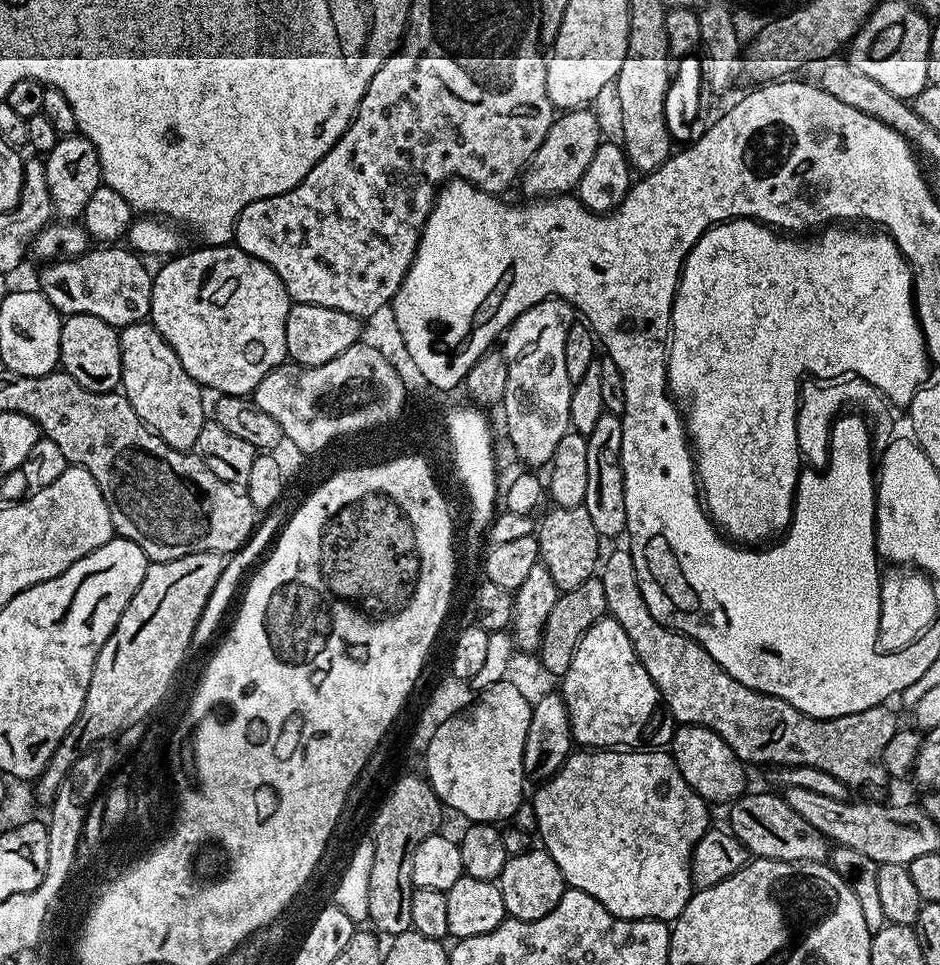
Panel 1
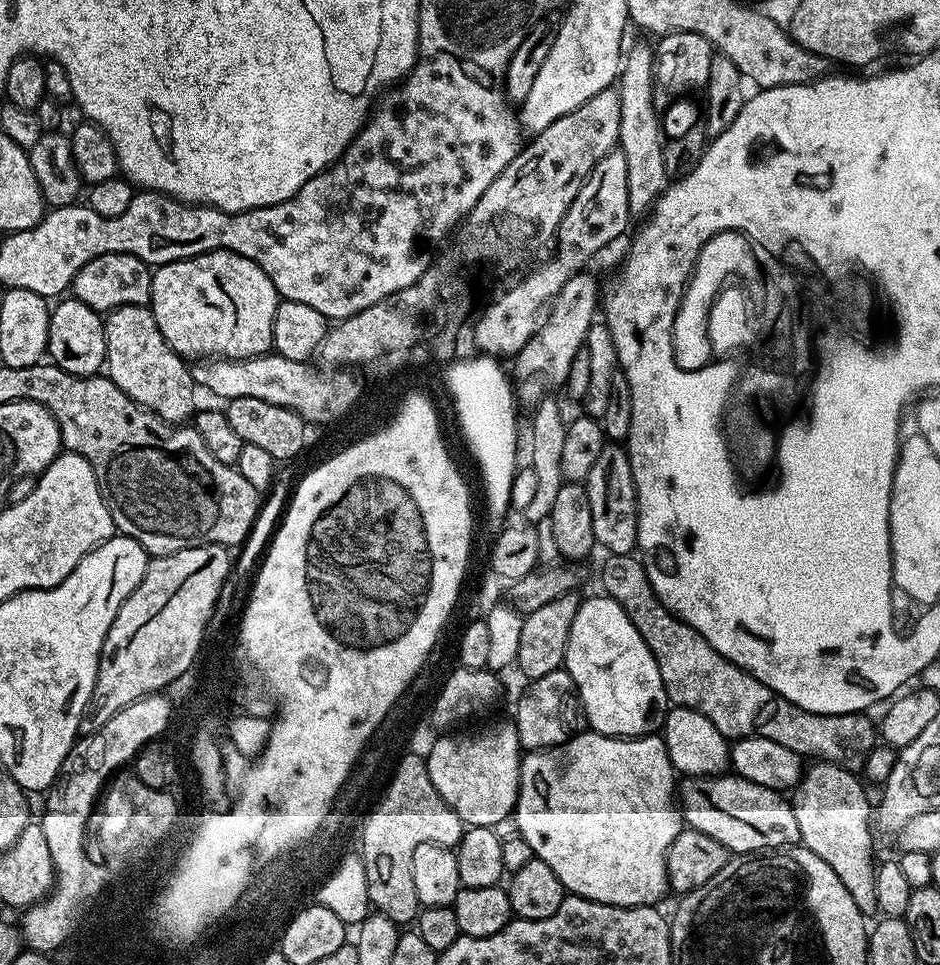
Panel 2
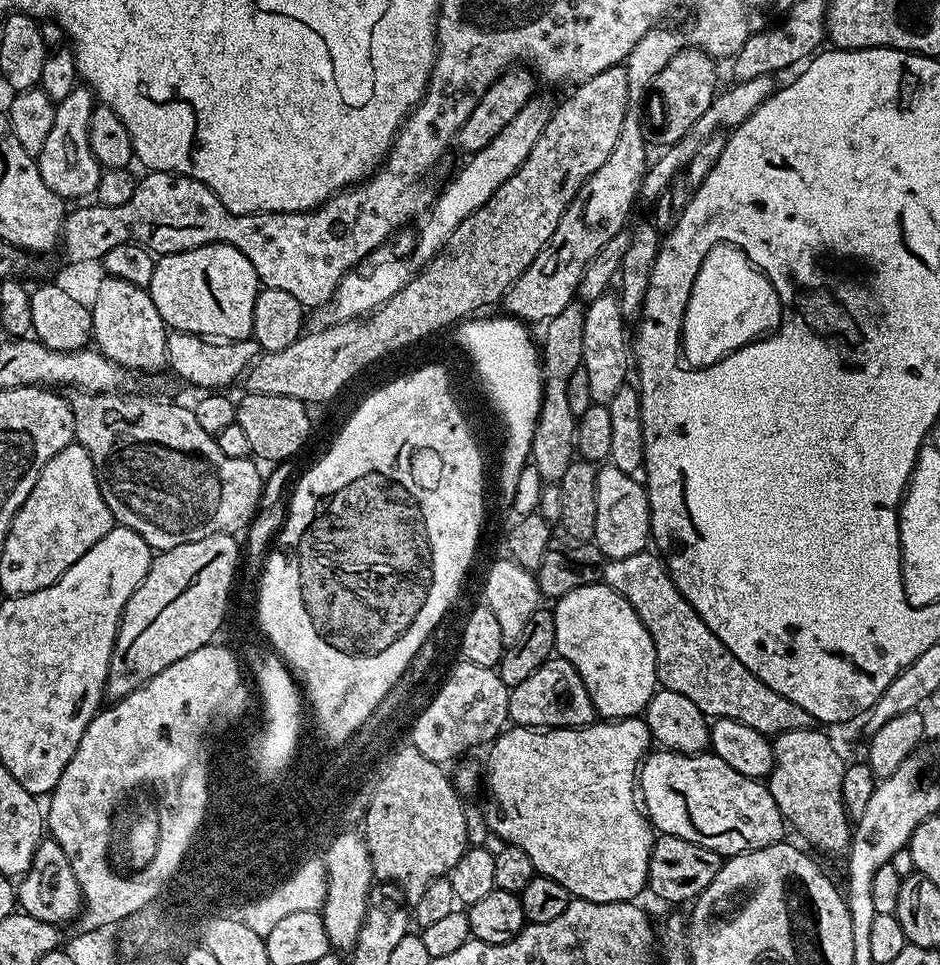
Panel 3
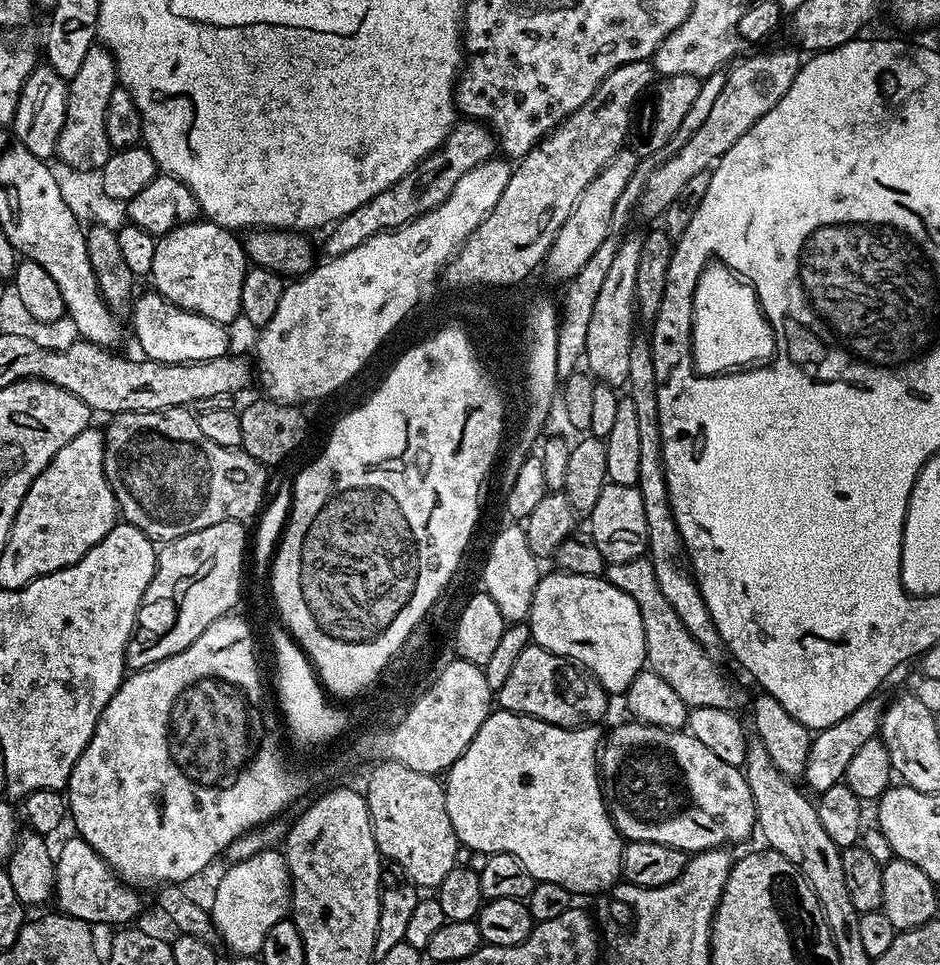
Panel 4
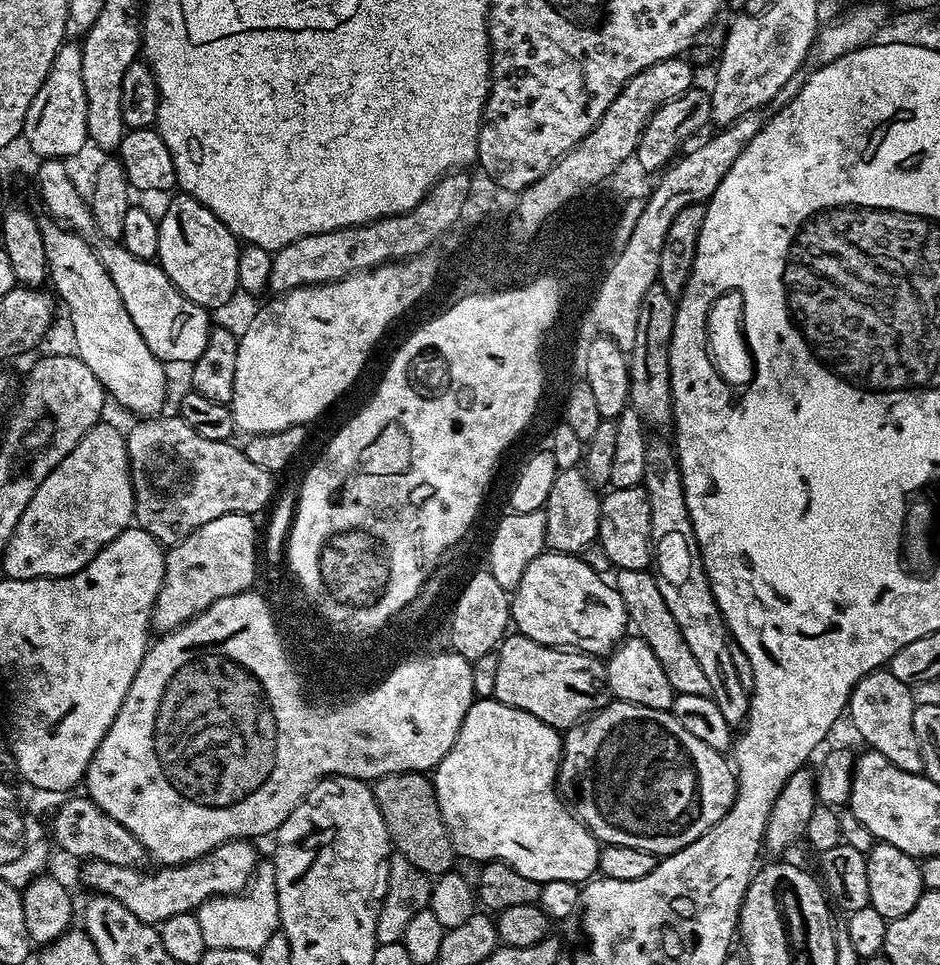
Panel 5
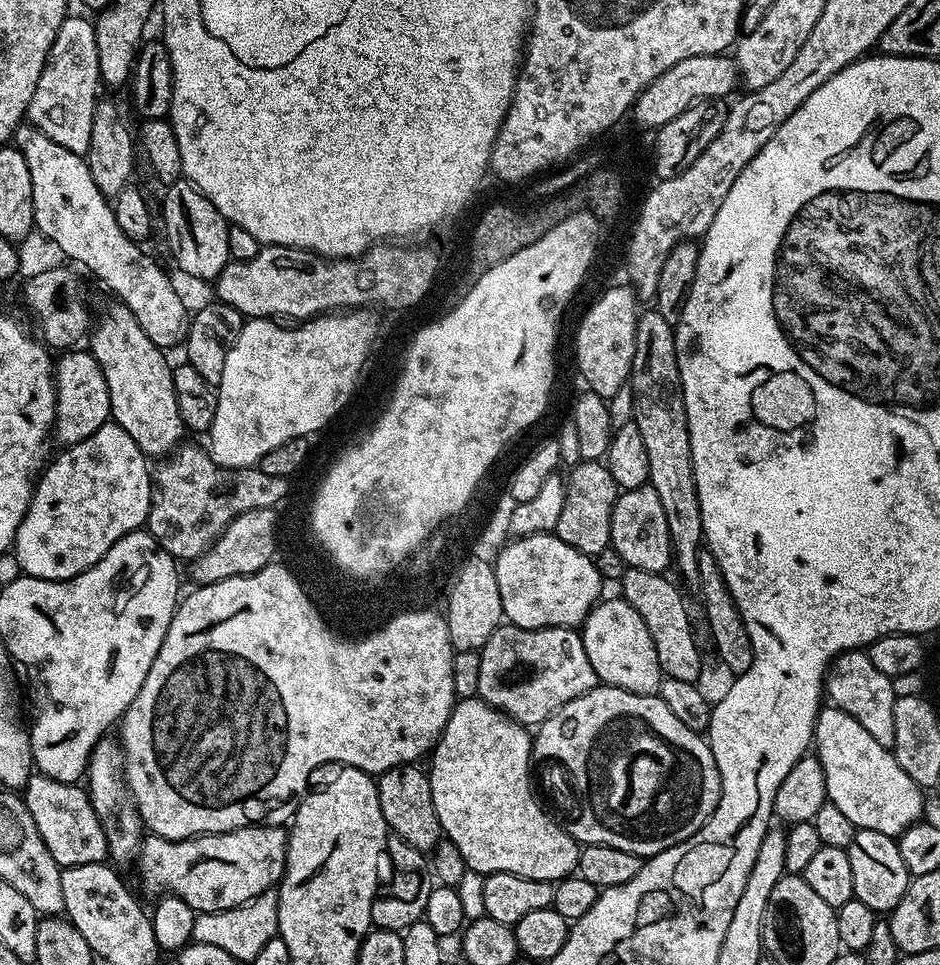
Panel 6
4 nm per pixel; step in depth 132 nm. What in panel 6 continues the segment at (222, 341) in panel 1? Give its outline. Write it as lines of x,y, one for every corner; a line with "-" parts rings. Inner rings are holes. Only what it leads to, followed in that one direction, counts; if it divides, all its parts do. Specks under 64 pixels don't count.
179,179
167,185
164,196
164,240
168,243
168,252
172,255
172,260
188,276
193,276
196,280
215,281
216,276
225,266
230,263
228,255
228,230
229,223
222,214
210,202
210,198
194,187
190,181

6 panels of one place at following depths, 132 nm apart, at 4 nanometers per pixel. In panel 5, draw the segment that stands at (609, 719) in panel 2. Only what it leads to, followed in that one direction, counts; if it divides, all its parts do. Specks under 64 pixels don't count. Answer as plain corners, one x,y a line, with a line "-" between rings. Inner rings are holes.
551,550
541,552
538,558
534,558
534,562
530,562
530,566
526,566
522,582
518,582
510,596
510,620
519,635
534,642
551,648
586,652
589,656
601,658
607,657
625,639
630,628
628,611
616,587
605,577
590,570
590,566
586,566
579,555

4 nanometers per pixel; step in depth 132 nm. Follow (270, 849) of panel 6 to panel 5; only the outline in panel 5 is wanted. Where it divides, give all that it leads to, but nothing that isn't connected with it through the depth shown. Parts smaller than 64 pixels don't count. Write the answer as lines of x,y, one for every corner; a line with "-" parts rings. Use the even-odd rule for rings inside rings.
231,840
196,860
157,867
156,873
90,860
83,865
84,884
93,893
122,902
143,924
159,926
166,918
174,918
174,914
196,912
212,896
234,896
245,891
256,875
258,863
258,855
250,845
248,840

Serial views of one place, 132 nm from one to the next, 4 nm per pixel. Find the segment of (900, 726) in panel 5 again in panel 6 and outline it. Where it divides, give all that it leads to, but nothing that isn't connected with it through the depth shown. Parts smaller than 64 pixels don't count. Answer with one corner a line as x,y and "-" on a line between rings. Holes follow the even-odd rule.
867,651
843,652
834,657
828,666
828,673
824,675
824,686
827,699
832,699
829,700
831,707
850,714
850,718
854,718
854,722
858,722
858,726
862,726
862,730
874,738
874,742
891,749
896,742
894,702
897,696
894,694
892,677
882,674
882,670
874,667

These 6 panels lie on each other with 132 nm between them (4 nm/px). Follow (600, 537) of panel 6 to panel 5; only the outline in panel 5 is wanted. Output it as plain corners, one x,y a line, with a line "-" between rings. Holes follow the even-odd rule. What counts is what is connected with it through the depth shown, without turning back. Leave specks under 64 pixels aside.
583,467
559,469
554,486
550,486
550,498
546,498
542,509
546,514
545,545
551,551
569,554
580,554
593,547
600,535
601,499
597,485
591,484

